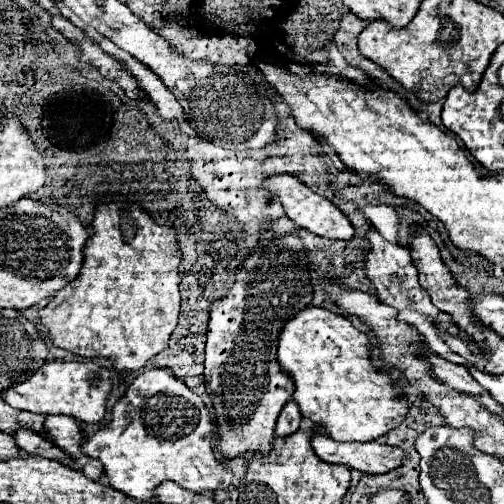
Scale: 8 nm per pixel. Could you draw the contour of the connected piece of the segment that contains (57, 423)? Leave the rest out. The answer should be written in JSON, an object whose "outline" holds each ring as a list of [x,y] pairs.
{"outline":[[[46,416],[44,422],[46,434],[48,438],[62,448],[68,456],[72,456],[72,460],[78,466],[86,466],[88,460],[86,456],[80,452],[80,442],[82,442],[82,430],[76,424],[76,420],[72,420],[72,416]]]}

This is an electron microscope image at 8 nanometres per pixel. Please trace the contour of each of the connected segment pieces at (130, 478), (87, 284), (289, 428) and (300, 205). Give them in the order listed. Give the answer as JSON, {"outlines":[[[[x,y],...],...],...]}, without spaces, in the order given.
{"outlines":[[[[152,368],[152,370],[144,370],[128,386],[126,394],[114,404],[112,422],[102,426],[92,436],[84,438],[82,452],[102,462],[104,476],[112,488],[124,492],[136,502],[144,502],[144,500],[152,500],[154,488],[164,480],[172,480],[190,492],[228,488],[232,480],[232,472],[216,460],[212,452],[210,436],[212,436],[212,422],[202,398],[194,394],[184,382],[180,382],[170,368]]],[[[118,202],[118,204],[104,204],[104,206],[98,206],[96,208],[96,216],[94,216],[94,222],[92,222],[92,228],[94,228],[94,236],[86,242],[84,246],[84,266],[78,274],[78,278],[68,284],[66,288],[62,288],[60,292],[56,292],[56,296],[52,298],[52,302],[42,308],[38,312],[38,324],[46,328],[46,336],[52,340],[54,346],[58,348],[64,348],[64,350],[70,350],[72,354],[76,356],[84,356],[84,358],[108,358],[114,366],[114,370],[118,374],[130,374],[130,372],[138,372],[142,366],[146,366],[146,362],[160,354],[162,350],[168,348],[168,340],[170,340],[170,334],[174,332],[176,324],[178,324],[178,310],[180,310],[180,272],[178,272],[178,264],[180,264],[180,250],[176,246],[176,232],[168,226],[158,226],[152,222],[152,218],[148,214],[144,214],[138,206],[134,204],[128,204],[128,202]]],[[[290,400],[290,402],[282,408],[282,412],[280,412],[280,416],[278,416],[276,436],[290,436],[290,434],[294,434],[294,432],[298,430],[300,420],[302,420],[302,414],[300,414],[300,410],[298,410],[298,404],[296,404],[294,400]]],[[[276,174],[276,176],[270,176],[268,180],[264,180],[264,188],[272,194],[276,194],[286,210],[286,216],[296,224],[296,226],[302,226],[318,236],[324,236],[324,238],[338,238],[338,240],[348,240],[354,236],[354,228],[350,224],[350,220],[326,198],[322,198],[320,194],[312,192],[306,184],[302,184],[296,176],[292,174]]]]}

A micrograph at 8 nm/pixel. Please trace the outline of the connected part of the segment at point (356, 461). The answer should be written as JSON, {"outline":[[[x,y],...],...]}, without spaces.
{"outline":[[[316,432],[312,436],[312,448],[324,462],[336,462],[350,466],[366,474],[384,474],[402,464],[404,452],[394,446],[378,442],[336,442],[330,436]]]}

